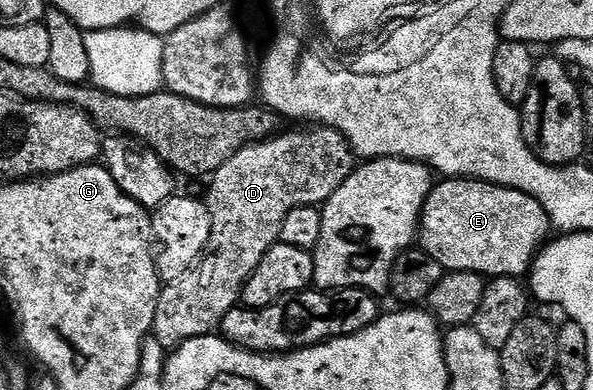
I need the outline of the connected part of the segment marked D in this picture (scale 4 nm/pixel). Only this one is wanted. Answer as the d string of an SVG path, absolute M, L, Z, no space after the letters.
M328 127L293 128L297 129L290 133L282 131L276 137L268 137L265 141L239 151L239 155L231 155L231 159L227 159L219 171L211 174L207 196L211 215L209 246L194 268L162 288L152 334L163 346L176 347L196 337L210 336L220 326L227 311L238 308L243 287L247 279L251 279L255 267L263 263L263 255L267 255L267 251L280 242L283 219L287 219L287 214L295 211L295 207L324 206L353 174L355 154L349 146L349 140L339 131Z

